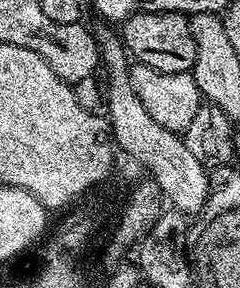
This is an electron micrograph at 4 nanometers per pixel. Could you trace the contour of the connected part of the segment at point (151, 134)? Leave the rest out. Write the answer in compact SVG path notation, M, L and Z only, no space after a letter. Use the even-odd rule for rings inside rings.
M121 37L98 38L100 62L110 73L110 87L104 90L104 114L110 124L110 133L114 135L117 149L131 154L142 166L147 166L153 180L163 189L167 203L183 216L196 216L204 208L211 188L207 167L192 156L185 137L175 131L164 128L164 124L156 124L152 115L140 104L140 96L136 96L136 88L130 83L128 69L128 51L122 45Z

